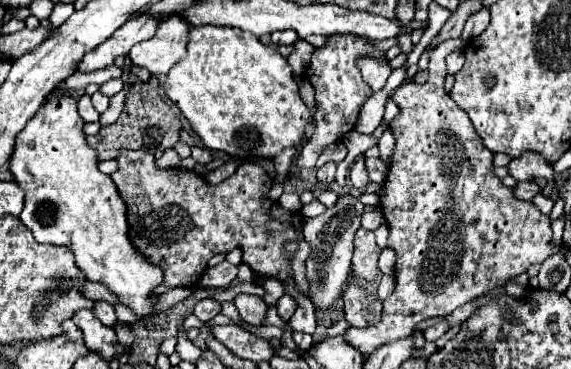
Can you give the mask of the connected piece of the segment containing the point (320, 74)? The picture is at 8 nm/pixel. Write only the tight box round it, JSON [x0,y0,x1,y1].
[296,35,386,169]

